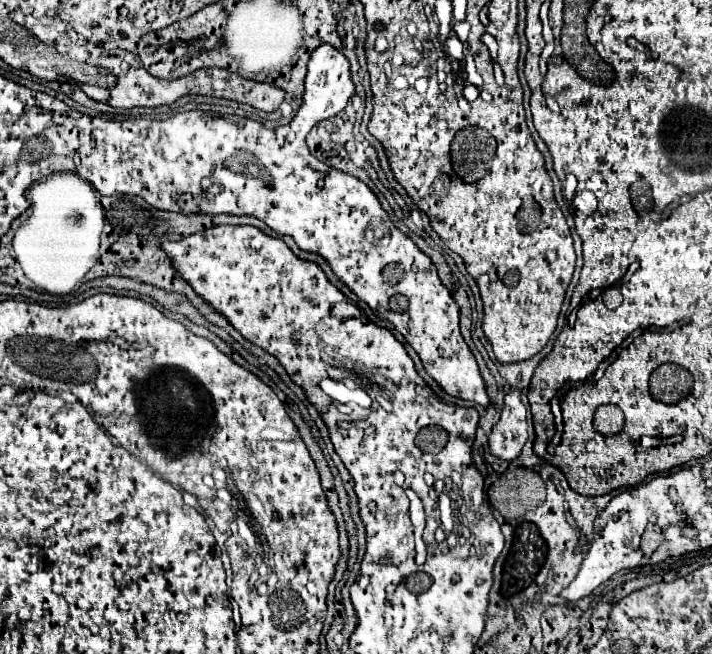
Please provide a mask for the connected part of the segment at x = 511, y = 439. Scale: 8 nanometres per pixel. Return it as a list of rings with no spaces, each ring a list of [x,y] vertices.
[[[503,401],[501,417],[489,435],[489,451],[491,455],[513,461],[519,457],[525,441],[527,441],[527,417],[525,405],[521,401]]]

